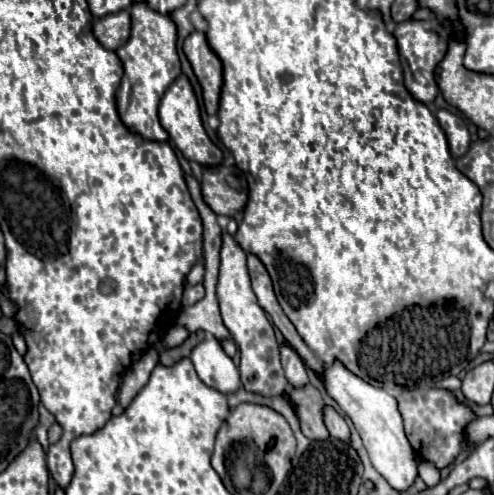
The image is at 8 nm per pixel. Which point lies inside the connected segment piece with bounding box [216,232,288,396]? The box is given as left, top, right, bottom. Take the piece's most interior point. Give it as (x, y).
(260, 371)

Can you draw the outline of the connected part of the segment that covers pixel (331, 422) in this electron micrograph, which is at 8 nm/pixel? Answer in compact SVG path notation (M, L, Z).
M330 406L324 408L324 422L326 422L326 428L332 438L350 444L350 428L348 428L346 420L338 412L334 412Z

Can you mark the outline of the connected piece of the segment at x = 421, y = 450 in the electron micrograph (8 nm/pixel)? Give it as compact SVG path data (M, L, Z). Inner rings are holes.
M422 390L422 392L404 392L398 396L400 414L404 418L406 436L416 454L426 460L432 460L440 470L448 466L460 452L460 440L464 438L464 426L474 420L470 408L456 402L456 398L448 390Z

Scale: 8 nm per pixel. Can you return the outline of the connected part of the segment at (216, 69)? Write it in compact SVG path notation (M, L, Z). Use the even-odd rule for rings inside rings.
M192 32L184 44L182 50L192 64L192 70L202 86L202 100L204 108L210 116L218 112L220 102L220 88L222 88L222 64L218 56L212 52L212 48L206 42L204 32Z

